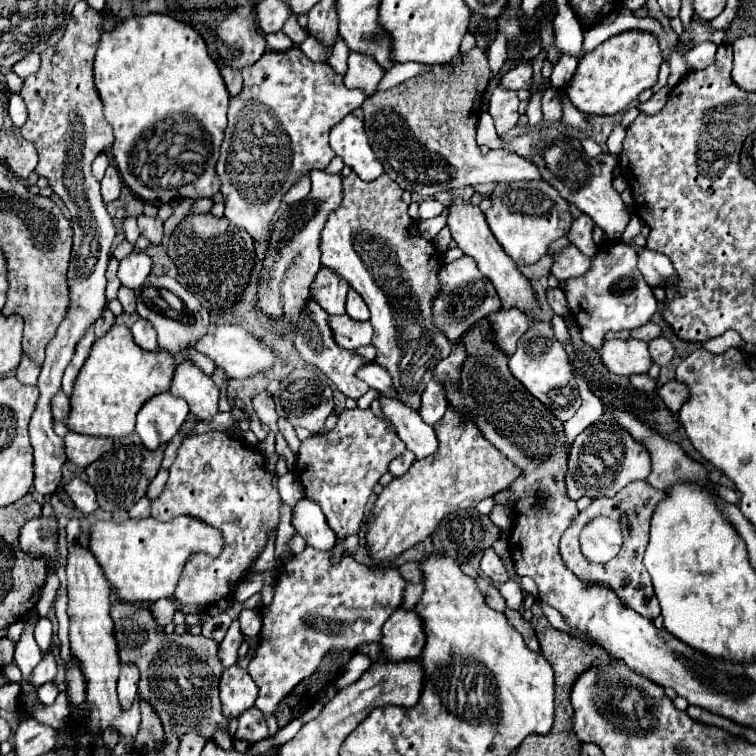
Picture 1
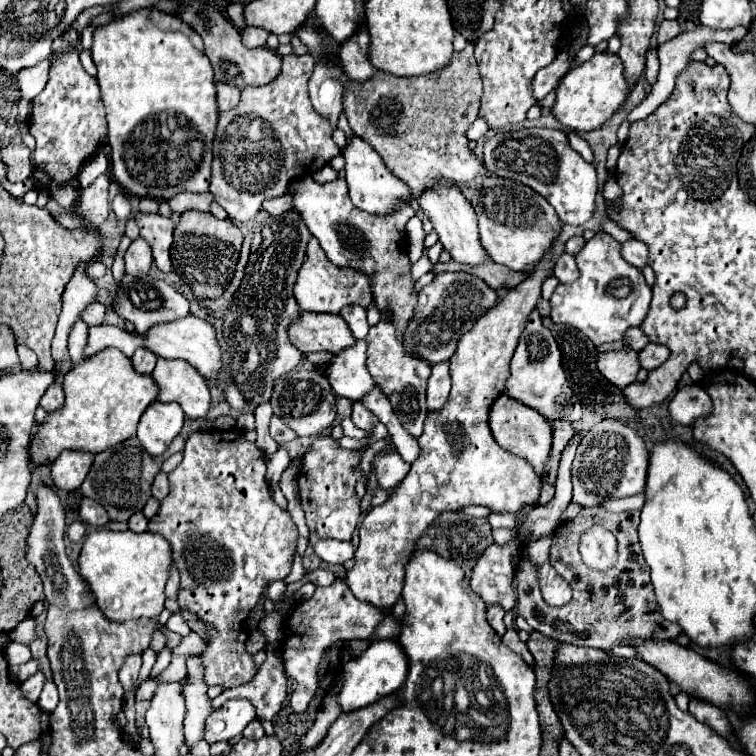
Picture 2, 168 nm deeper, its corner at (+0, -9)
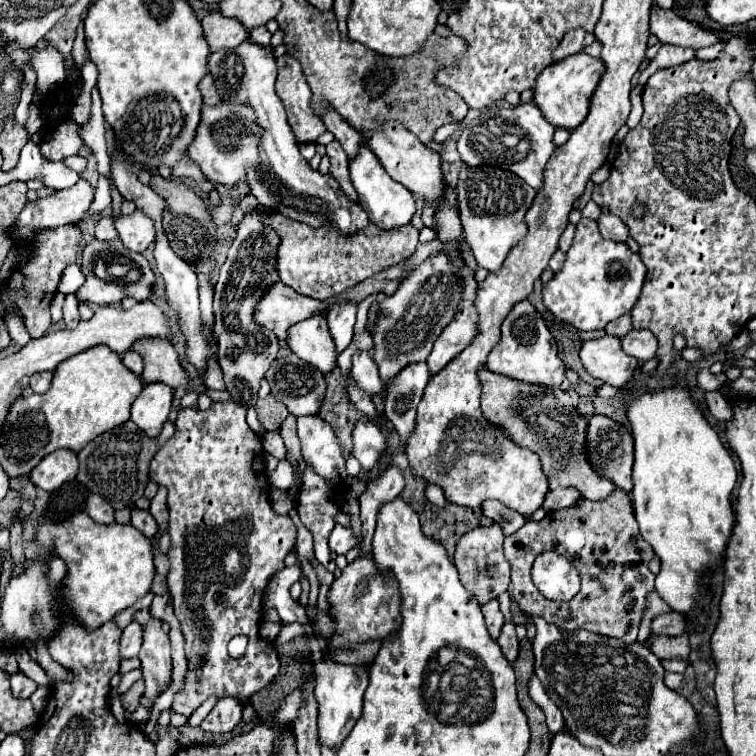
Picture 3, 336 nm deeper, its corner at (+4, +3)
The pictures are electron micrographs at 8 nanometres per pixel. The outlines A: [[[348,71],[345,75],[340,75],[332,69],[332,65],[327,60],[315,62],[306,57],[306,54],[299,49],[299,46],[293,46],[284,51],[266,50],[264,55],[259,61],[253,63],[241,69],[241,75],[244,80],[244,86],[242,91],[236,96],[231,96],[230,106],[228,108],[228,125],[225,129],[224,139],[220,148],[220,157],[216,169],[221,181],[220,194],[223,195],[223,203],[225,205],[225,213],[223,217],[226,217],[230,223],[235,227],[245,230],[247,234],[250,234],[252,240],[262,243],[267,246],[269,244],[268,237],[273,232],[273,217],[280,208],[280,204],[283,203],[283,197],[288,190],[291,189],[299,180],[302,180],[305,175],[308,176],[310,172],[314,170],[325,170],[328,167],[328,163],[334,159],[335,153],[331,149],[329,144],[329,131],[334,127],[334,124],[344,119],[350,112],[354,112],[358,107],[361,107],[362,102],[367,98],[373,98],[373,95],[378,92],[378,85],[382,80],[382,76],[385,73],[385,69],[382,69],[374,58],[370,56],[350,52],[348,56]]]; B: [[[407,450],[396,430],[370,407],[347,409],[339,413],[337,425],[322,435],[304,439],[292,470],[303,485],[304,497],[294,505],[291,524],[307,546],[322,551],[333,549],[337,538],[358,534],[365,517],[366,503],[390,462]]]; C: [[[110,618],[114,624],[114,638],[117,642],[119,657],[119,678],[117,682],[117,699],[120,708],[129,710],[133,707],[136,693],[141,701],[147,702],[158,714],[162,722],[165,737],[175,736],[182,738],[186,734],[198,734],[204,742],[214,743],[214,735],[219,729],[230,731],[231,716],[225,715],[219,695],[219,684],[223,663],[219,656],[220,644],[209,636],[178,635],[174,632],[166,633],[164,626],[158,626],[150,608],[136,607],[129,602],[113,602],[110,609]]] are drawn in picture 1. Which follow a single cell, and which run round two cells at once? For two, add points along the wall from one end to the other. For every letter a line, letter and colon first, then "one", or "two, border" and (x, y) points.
A: two, border (344, 75), (343, 82), (349, 88), (359, 89), (367, 97)
B: two, border (304, 496), (312, 498), (319, 505), (327, 525), (336, 538)
C: two, border (120, 666), (133, 665), (138, 670), (137, 692)

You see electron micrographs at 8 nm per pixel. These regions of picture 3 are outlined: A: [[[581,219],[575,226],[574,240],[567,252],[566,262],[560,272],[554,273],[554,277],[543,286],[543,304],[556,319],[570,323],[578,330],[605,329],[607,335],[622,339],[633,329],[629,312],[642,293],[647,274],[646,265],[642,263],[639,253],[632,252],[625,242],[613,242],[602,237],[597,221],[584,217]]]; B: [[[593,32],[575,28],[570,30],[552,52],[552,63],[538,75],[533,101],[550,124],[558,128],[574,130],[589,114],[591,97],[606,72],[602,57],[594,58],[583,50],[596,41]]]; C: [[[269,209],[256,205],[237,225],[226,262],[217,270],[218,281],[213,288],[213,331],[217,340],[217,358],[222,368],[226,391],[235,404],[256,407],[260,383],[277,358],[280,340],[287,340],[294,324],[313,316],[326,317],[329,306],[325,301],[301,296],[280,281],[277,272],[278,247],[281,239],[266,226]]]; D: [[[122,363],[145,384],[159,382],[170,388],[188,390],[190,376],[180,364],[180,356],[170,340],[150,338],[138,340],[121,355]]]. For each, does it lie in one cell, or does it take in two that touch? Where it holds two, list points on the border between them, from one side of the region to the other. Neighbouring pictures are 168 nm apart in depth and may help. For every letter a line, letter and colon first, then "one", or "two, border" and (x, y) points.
A: two, border (628, 313), (626, 312), (616, 319), (612, 319), (605, 326), (605, 329)
B: two, border (582, 51), (567, 56), (552, 63)
C: two, border (280, 281), (266, 291), (253, 314), (257, 323), (269, 328), (279, 338)
D: two, border (131, 349), (133, 348), (141, 356), (143, 363), (141, 376)

